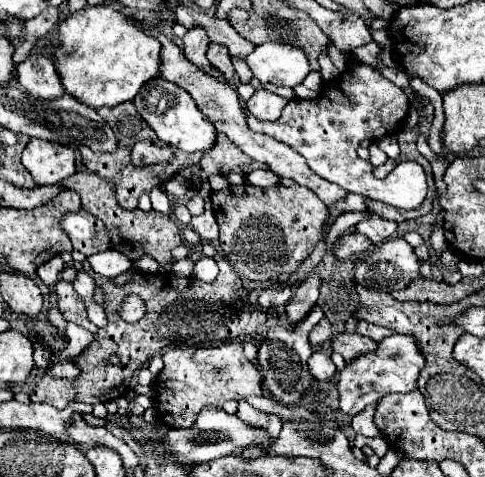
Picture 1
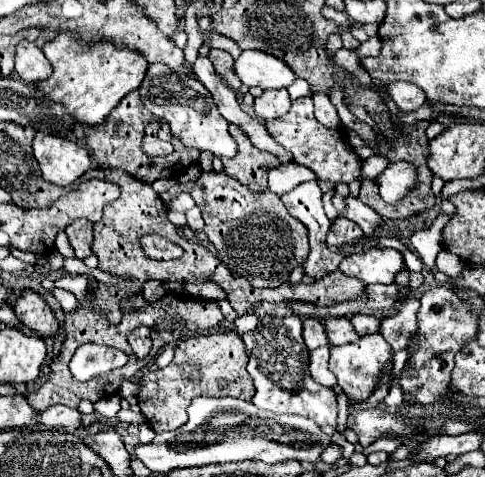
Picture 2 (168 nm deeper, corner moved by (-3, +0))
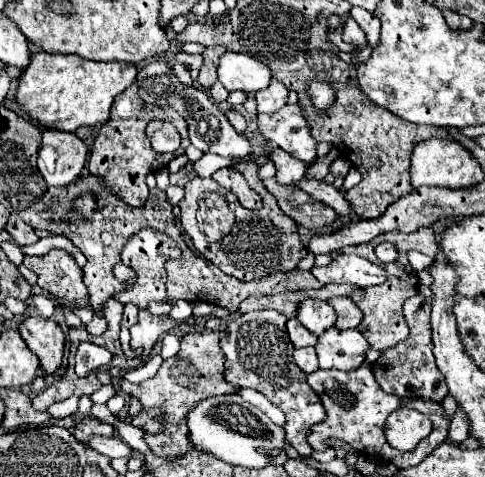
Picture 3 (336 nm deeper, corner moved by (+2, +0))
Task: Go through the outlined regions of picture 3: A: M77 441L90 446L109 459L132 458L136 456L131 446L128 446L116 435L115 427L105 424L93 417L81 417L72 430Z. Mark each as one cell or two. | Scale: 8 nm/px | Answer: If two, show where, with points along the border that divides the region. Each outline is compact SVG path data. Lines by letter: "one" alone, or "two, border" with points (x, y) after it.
A: two, border (115, 435), (95, 435), (88, 444)

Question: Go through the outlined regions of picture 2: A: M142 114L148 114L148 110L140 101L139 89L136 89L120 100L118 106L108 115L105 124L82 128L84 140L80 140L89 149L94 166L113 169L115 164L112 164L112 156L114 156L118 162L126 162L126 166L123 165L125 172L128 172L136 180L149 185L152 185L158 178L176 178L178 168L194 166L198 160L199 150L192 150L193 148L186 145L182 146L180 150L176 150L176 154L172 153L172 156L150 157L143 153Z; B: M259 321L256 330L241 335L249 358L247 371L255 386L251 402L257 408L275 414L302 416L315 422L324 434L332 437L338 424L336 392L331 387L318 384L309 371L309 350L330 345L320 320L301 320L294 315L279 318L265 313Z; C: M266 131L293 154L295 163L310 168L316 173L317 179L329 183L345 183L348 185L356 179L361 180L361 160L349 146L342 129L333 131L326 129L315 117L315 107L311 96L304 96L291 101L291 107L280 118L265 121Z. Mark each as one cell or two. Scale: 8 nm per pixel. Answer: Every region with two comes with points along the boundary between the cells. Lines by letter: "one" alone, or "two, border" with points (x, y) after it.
A: one
B: two, border (303, 320), (301, 338), (308, 350)
C: one

